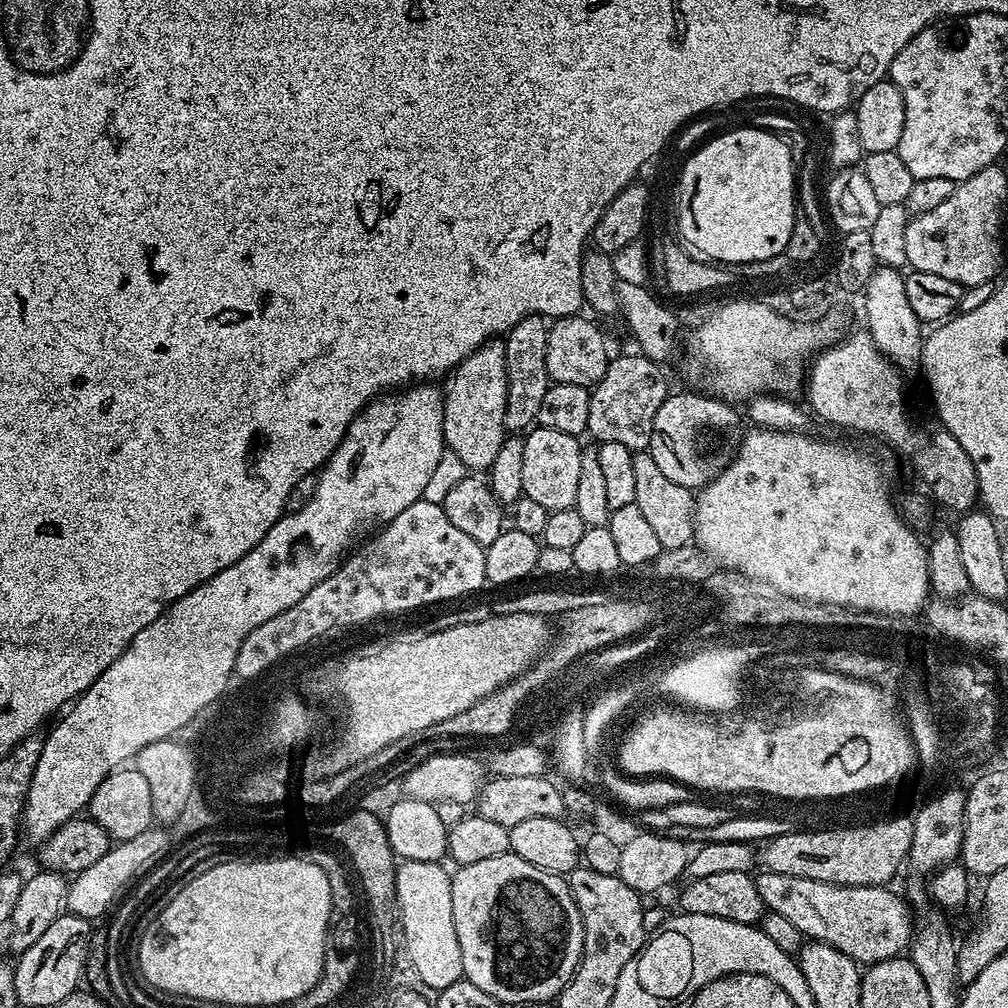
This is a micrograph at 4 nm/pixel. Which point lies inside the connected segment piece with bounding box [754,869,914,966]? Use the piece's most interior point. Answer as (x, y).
(869, 924)

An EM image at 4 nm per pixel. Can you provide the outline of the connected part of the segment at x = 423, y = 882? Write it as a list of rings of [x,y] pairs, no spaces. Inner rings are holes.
[[[405,860],[396,870],[398,928],[401,933],[404,931],[402,948],[419,977],[433,990],[454,986],[464,974],[462,950],[458,946],[458,934],[454,934],[452,876],[444,866],[440,862]]]

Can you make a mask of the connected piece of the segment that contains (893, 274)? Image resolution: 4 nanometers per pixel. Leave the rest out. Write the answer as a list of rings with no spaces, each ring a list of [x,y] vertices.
[[[877,267],[876,273],[863,290],[862,299],[864,299],[864,320],[868,323],[865,324],[866,331],[870,334],[874,346],[878,346],[880,353],[897,368],[919,369],[926,332],[922,327],[922,321],[916,317],[914,310],[910,310],[901,269]]]

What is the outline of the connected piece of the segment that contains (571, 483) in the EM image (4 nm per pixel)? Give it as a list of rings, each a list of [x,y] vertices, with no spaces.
[[[539,426],[533,427],[524,436],[524,449],[522,450],[522,490],[524,495],[534,498],[534,502],[539,502],[546,506],[549,512],[566,510],[576,507],[578,498],[578,470],[582,470],[581,441],[570,434],[562,434],[562,430],[550,430]]]

